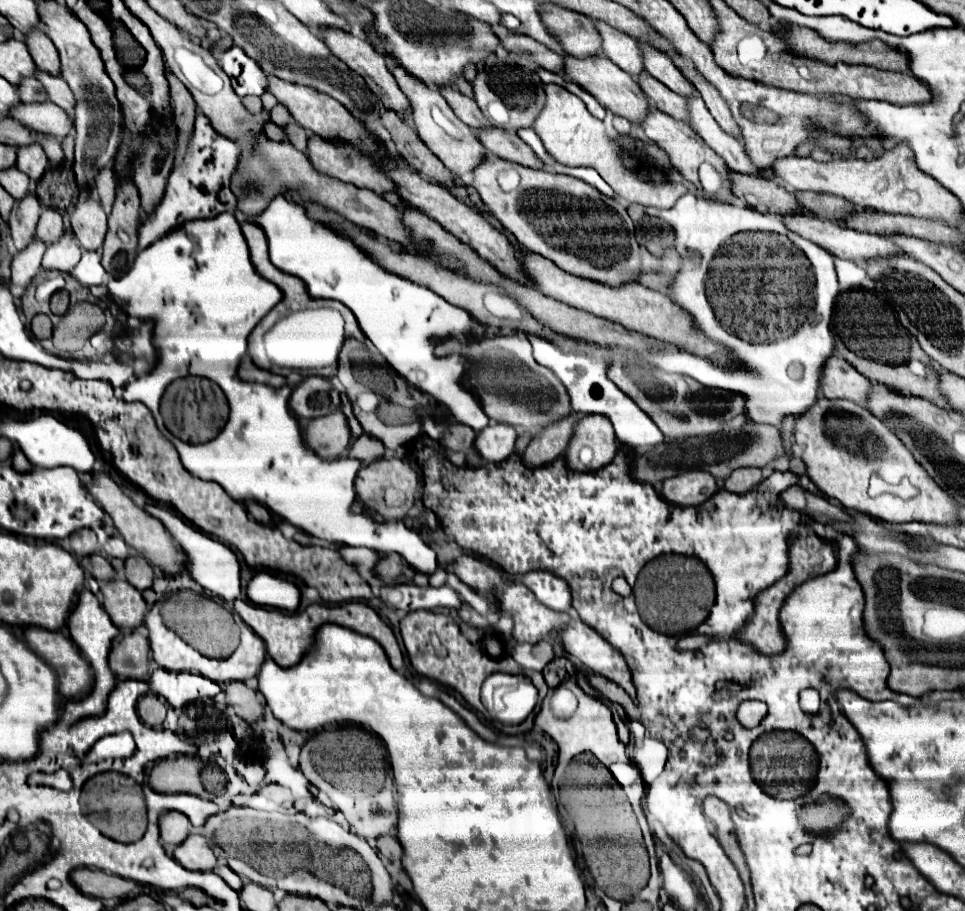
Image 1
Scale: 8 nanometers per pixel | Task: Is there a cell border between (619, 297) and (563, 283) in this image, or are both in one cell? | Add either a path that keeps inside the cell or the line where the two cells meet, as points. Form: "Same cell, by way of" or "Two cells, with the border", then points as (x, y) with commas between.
Same cell, by way of (591, 296)

